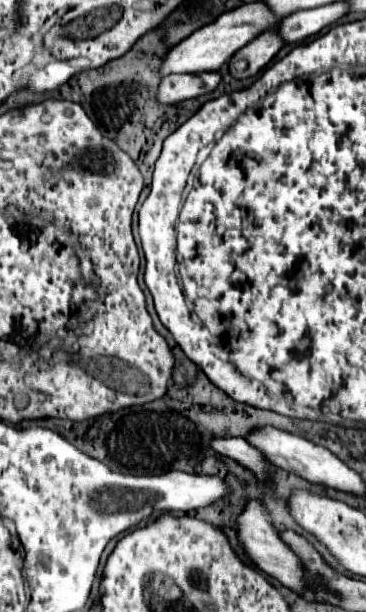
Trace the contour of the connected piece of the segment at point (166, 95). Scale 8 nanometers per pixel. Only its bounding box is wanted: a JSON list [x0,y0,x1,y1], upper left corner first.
[156,73,220,105]

